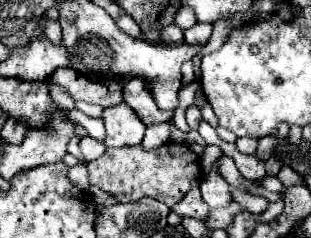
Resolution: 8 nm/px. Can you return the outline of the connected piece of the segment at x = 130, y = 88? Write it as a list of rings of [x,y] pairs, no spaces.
[[[132,77],[126,87],[124,87],[124,101],[136,111],[136,115],[146,123],[146,125],[156,125],[164,121],[172,121],[174,109],[172,111],[162,111],[158,109],[152,91],[148,83],[142,77]]]

